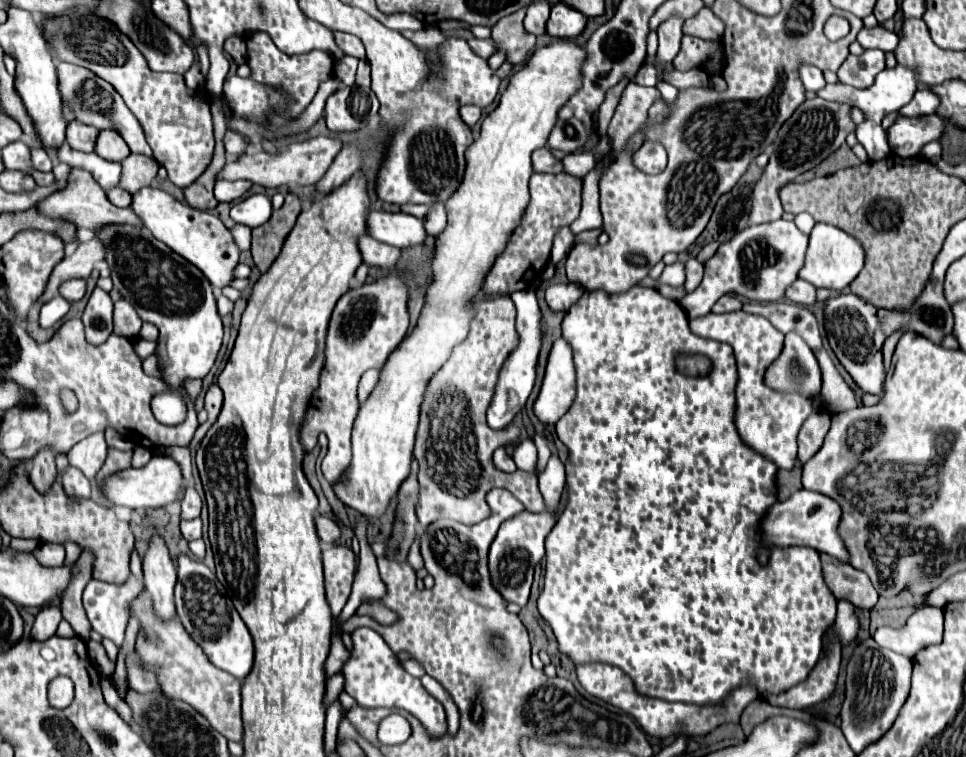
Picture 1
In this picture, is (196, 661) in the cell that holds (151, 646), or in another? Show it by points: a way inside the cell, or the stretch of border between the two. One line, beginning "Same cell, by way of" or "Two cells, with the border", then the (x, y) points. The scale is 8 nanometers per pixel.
Same cell, by way of (172, 645)

